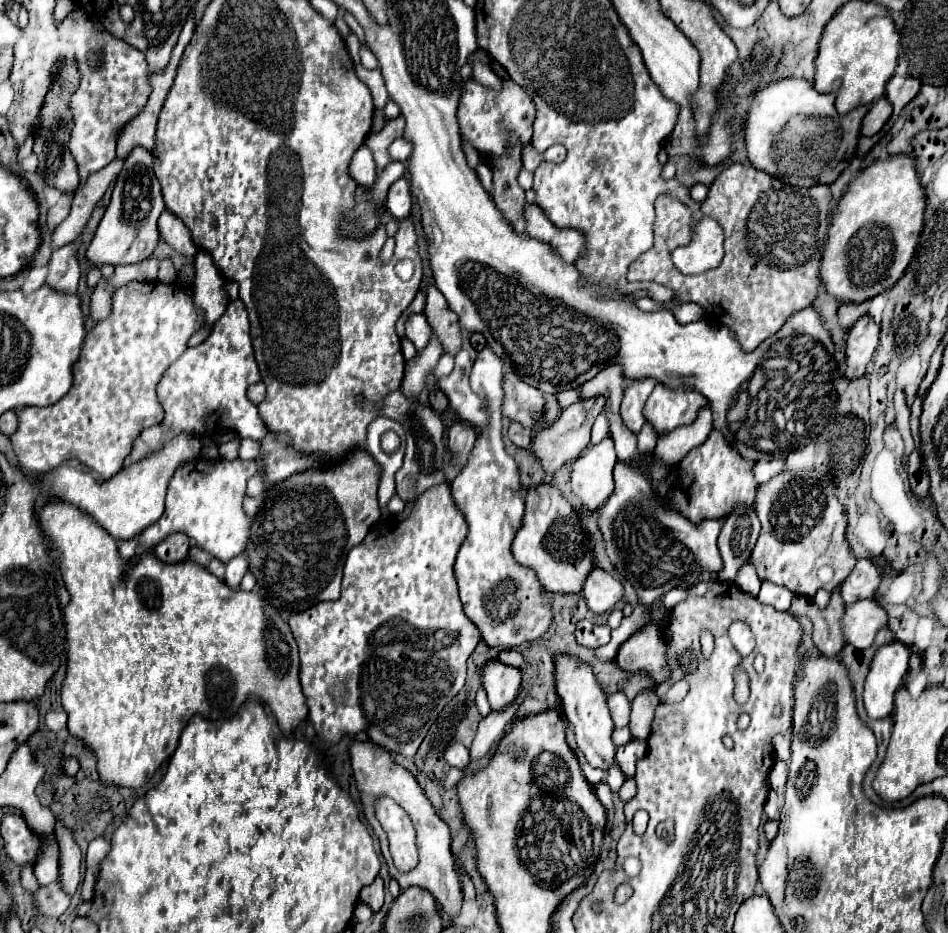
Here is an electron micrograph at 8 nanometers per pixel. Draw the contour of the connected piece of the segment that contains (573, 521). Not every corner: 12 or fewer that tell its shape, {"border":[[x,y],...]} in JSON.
{"border":[[528,490],[512,552],[548,592],[582,592],[596,564],[580,514]]}

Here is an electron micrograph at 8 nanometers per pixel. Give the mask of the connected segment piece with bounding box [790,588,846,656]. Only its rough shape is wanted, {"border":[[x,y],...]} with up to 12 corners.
{"border":[[834,588],[830,604],[818,608],[804,596],[790,612],[814,624],[814,644],[824,656],[836,656],[846,640],[840,628],[844,602]]}

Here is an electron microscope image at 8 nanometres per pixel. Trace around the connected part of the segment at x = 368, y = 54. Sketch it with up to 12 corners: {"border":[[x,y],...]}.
{"border":[[366,46],[360,48],[360,64],[368,70],[378,68],[378,60]]}

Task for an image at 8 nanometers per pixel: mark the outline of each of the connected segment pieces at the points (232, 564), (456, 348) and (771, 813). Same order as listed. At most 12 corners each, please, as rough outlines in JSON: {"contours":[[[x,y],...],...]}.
{"contours":[[[246,554],[232,558],[226,564],[224,582],[238,588],[248,572]],[[428,284],[424,316],[444,346],[456,356],[462,348],[458,316]],[[772,788],[764,812],[769,819],[777,820],[780,815],[780,797]]]}

